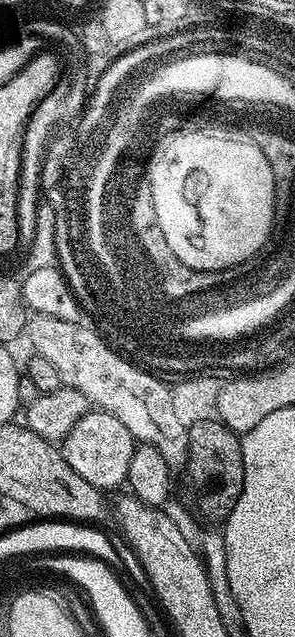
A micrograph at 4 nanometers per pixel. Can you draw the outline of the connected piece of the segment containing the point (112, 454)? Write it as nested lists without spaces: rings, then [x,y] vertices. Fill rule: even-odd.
[[[85,411],[62,442],[62,452],[66,463],[86,479],[95,489],[109,491],[123,486],[128,480],[130,459],[134,455],[138,442],[132,437],[121,420],[114,415],[101,411]]]

